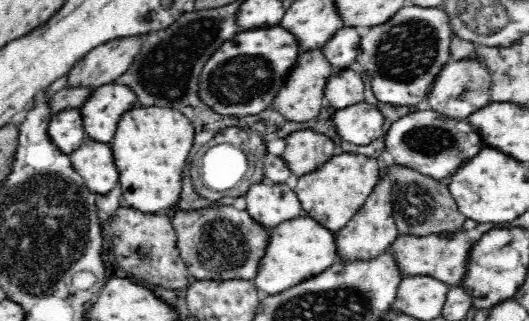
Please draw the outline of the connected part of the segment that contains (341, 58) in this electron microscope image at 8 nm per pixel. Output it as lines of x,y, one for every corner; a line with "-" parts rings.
355,26
338,29
322,47
325,58
337,69
355,66
360,55
362,30

